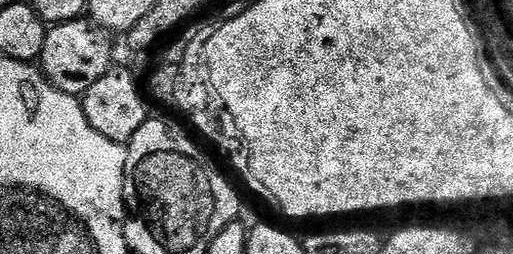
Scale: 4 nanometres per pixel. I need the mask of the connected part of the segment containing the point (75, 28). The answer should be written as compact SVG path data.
M88 17L49 26L46 45L42 45L38 66L49 82L60 91L77 97L83 96L90 89L90 85L94 85L94 81L106 77L106 73L113 70L112 43L108 39L111 39L109 32Z

